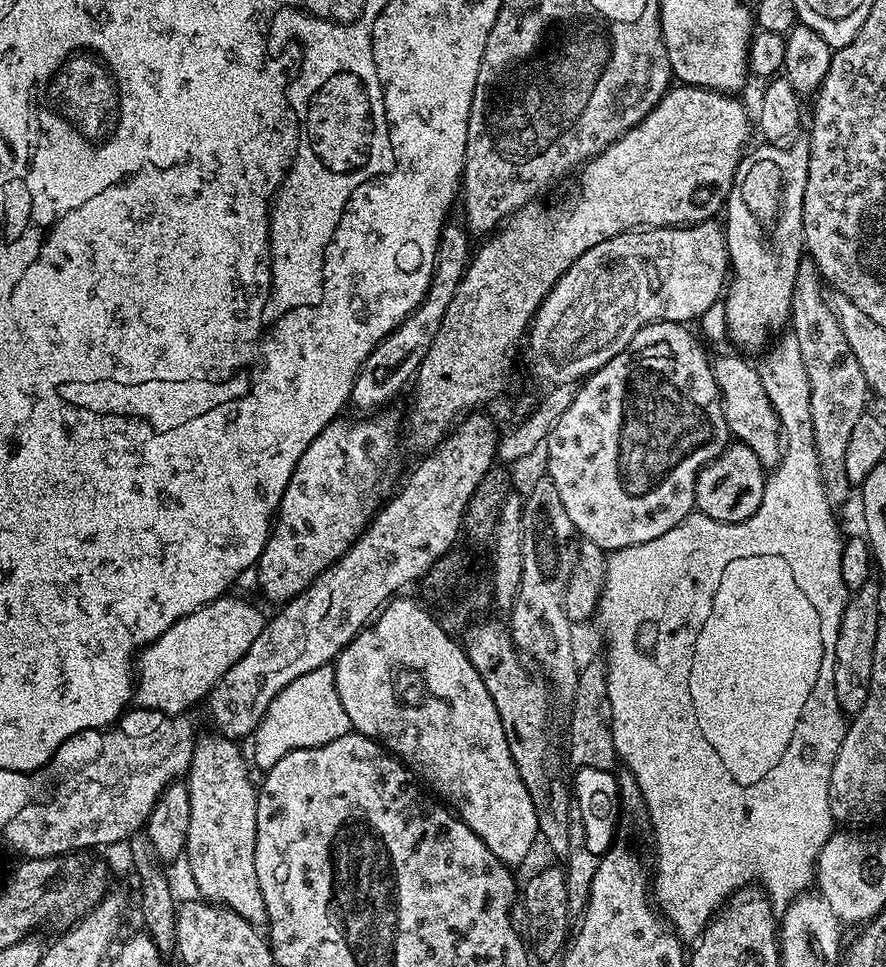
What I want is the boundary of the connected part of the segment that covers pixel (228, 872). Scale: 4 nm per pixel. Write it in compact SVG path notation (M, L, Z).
M219 734L204 736L192 745L192 767L186 773L190 794L190 830L184 847L191 873L203 899L219 904L260 926L266 920L266 902L254 870L254 846L258 830L257 785L248 777L241 745Z

